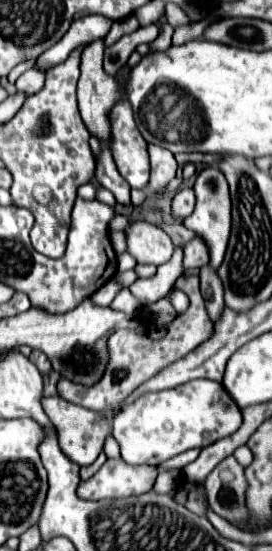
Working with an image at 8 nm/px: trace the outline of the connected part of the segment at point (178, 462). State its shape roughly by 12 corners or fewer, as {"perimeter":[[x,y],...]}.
{"perimeter":[[199,448],[177,454],[175,458],[163,462],[163,468],[181,468],[199,456]]}

